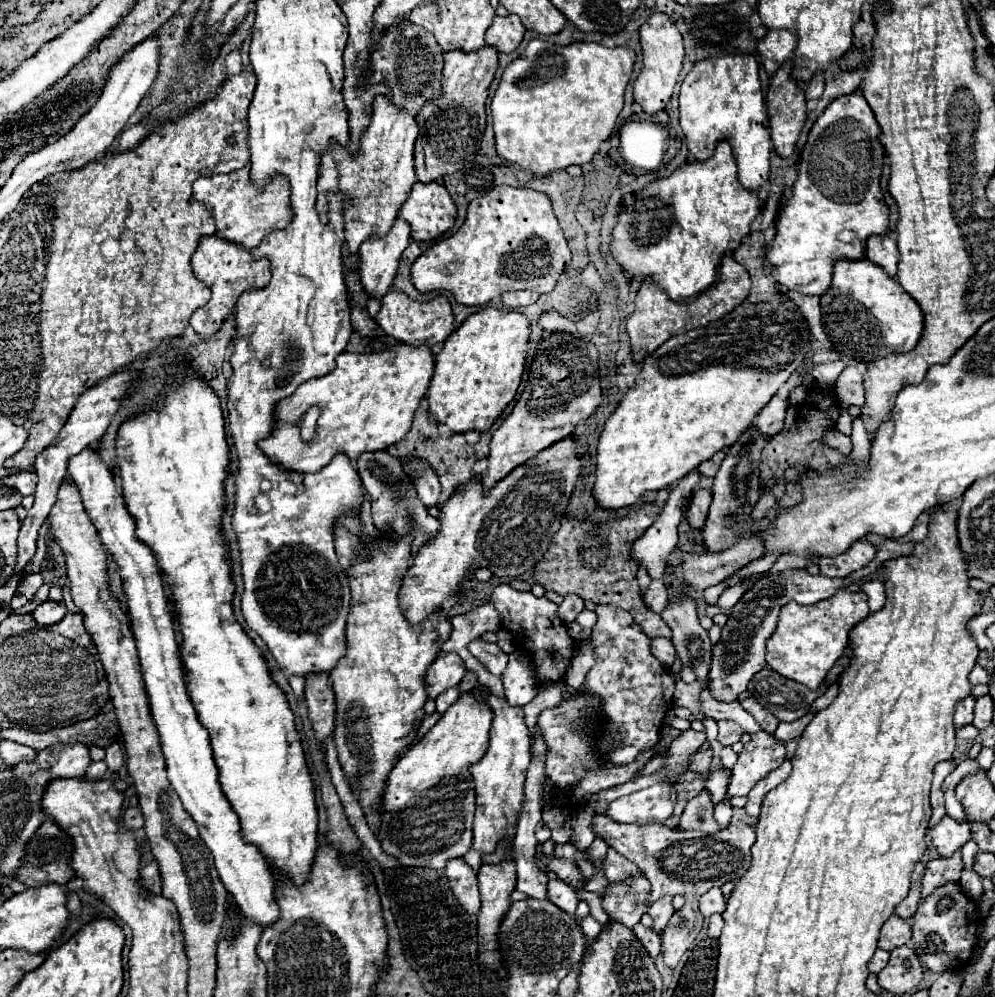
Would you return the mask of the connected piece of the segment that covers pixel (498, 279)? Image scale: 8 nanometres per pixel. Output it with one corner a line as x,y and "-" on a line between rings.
499,186
469,204
465,224
453,236
439,240
413,262
411,280
413,286
423,294
433,290
447,290
459,304
483,306
495,296
511,290
535,290
541,294
551,292
569,262
571,252
553,214
551,200
545,194
529,188

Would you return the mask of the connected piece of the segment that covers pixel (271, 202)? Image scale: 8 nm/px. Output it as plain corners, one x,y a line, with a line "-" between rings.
249,166
235,170
231,174
213,174
199,178
193,184
193,200
209,204
217,224
219,238
231,240
233,244
239,244
245,250
253,250
261,244
267,232
283,230
291,222
287,180
277,176
265,188
257,188
249,178

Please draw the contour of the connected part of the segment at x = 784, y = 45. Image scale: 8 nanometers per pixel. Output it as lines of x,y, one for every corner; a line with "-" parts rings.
769,30
763,40
759,40
757,50
761,54
763,66
769,74
773,74
785,60
791,58
795,50
795,34
787,30

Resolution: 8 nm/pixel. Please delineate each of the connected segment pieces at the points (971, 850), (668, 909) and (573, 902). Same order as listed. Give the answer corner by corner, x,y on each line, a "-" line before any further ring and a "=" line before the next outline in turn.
969,840
969,842
963,846
963,862
965,862
965,870
973,870
975,852
977,852
977,844
975,844
973,840
=
667,894
667,896
661,896
657,902
651,904
651,908
649,908
649,916
655,920
655,926
653,926
655,932
661,932
661,930
665,928
667,920
671,918
671,914
673,914
671,900
673,900
673,896
=
549,880
547,898
567,914
575,914
575,908
579,904
579,898
573,892
573,888
567,886
563,880

